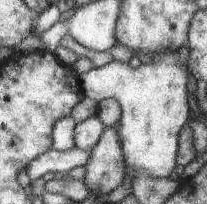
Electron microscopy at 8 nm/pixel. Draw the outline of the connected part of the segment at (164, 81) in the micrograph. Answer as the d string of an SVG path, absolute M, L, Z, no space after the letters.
M179 49L169 53L158 53L162 60L153 64L143 64L132 68L130 63L112 60L111 63L89 70L78 75L83 96L95 100L114 98L119 103L121 114L116 131L121 145L123 162L126 168L126 182L136 175L146 175L153 179L167 179L177 166L178 138L180 130L189 120L189 104L187 103L187 76L190 73L189 64L179 61Z

